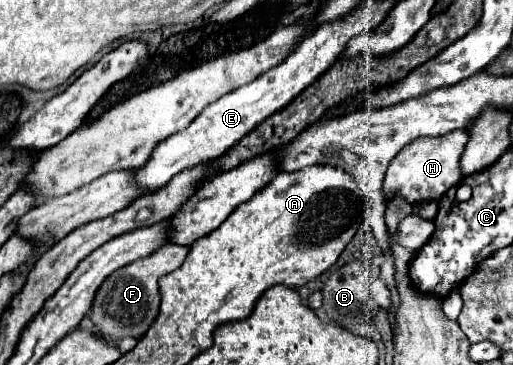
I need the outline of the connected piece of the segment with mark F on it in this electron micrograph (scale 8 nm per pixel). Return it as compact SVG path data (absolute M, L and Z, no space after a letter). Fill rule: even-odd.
M177 243L163 245L149 257L133 261L131 265L127 265L123 269L117 269L115 273L111 273L111 277L107 277L103 281L103 285L97 289L93 305L91 305L91 321L105 339L111 339L111 341L119 341L125 337L141 339L147 333L149 325L153 323L153 319L159 311L157 281L163 275L181 267L187 251L189 251L187 247L177 245Z

